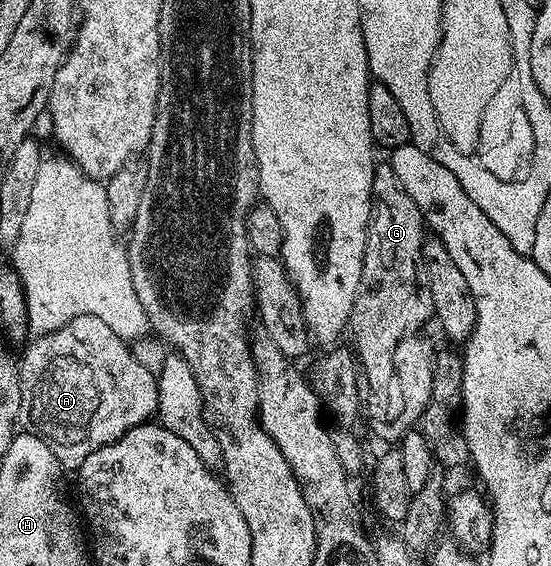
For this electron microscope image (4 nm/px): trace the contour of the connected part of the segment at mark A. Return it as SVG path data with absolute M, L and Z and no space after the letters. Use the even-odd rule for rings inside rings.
M77 316L56 331L50 332L46 336L35 337L30 343L32 344L25 350L24 356L21 356L19 361L20 410L18 411L17 419L23 431L40 437L52 450L53 456L57 458L59 465L63 469L78 469L84 462L84 458L88 458L88 454L96 454L96 450L100 450L100 446L108 446L112 442L116 442L129 428L135 428L147 423L157 413L158 381L155 373L150 372L145 366L141 365L131 352L131 345L127 341L121 340L107 324L100 322L100 318L95 316Z

